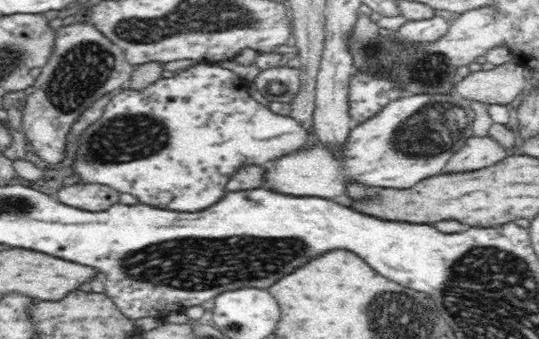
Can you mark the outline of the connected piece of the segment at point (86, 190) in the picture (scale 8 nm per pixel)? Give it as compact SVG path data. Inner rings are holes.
M73 184L61 187L54 197L58 202L87 212L105 212L105 209L119 204L121 195L103 184Z

